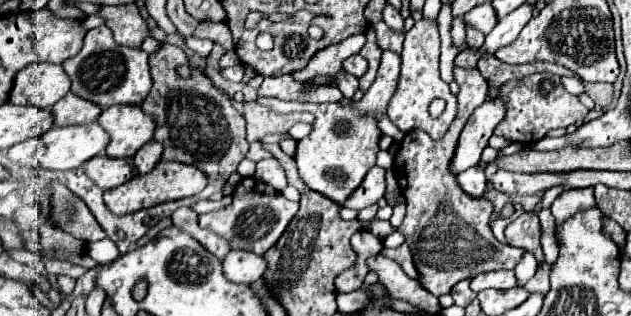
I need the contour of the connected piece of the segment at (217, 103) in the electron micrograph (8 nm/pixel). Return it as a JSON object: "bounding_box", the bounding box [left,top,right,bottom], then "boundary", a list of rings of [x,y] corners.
{"bounding_box":[141,43,249,181],"boundary":[[[165,43],[157,53],[149,55],[153,87],[141,105],[143,113],[153,117],[153,139],[163,145],[163,161],[179,161],[197,167],[211,181],[229,179],[245,157],[249,143],[245,139],[245,121],[231,105],[231,97],[217,89],[201,71],[193,69],[191,77],[181,77],[177,65],[189,65],[183,49]]]}

